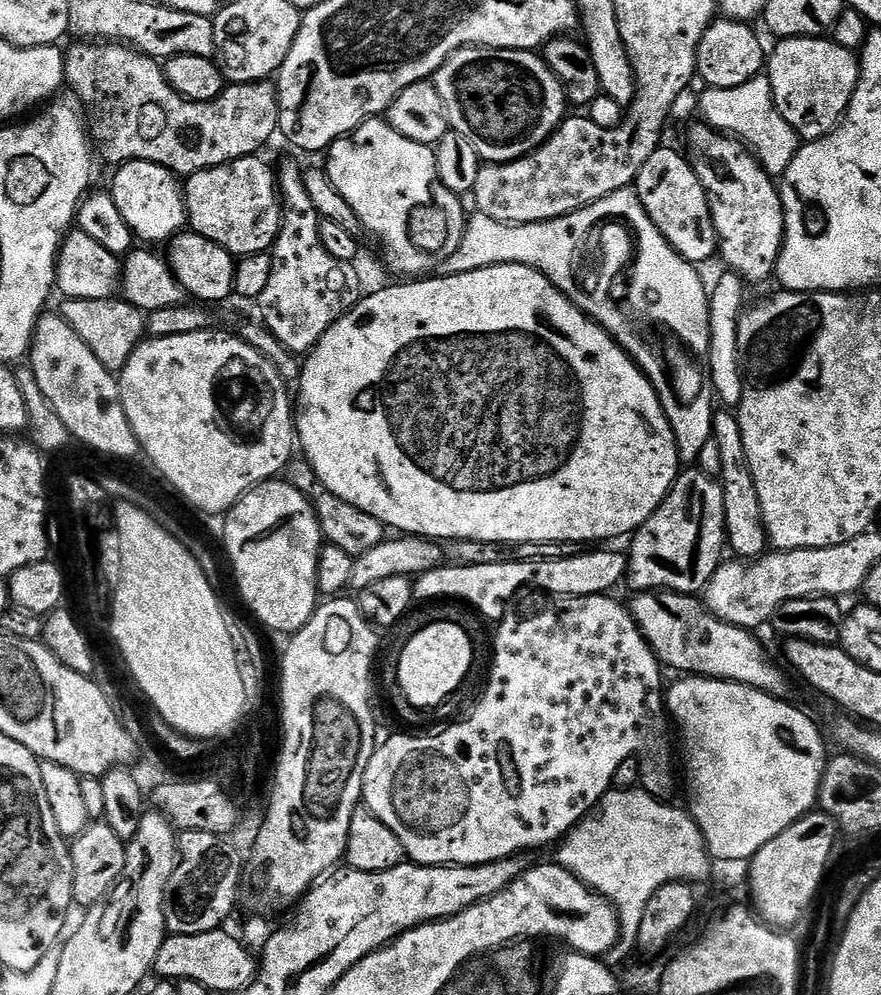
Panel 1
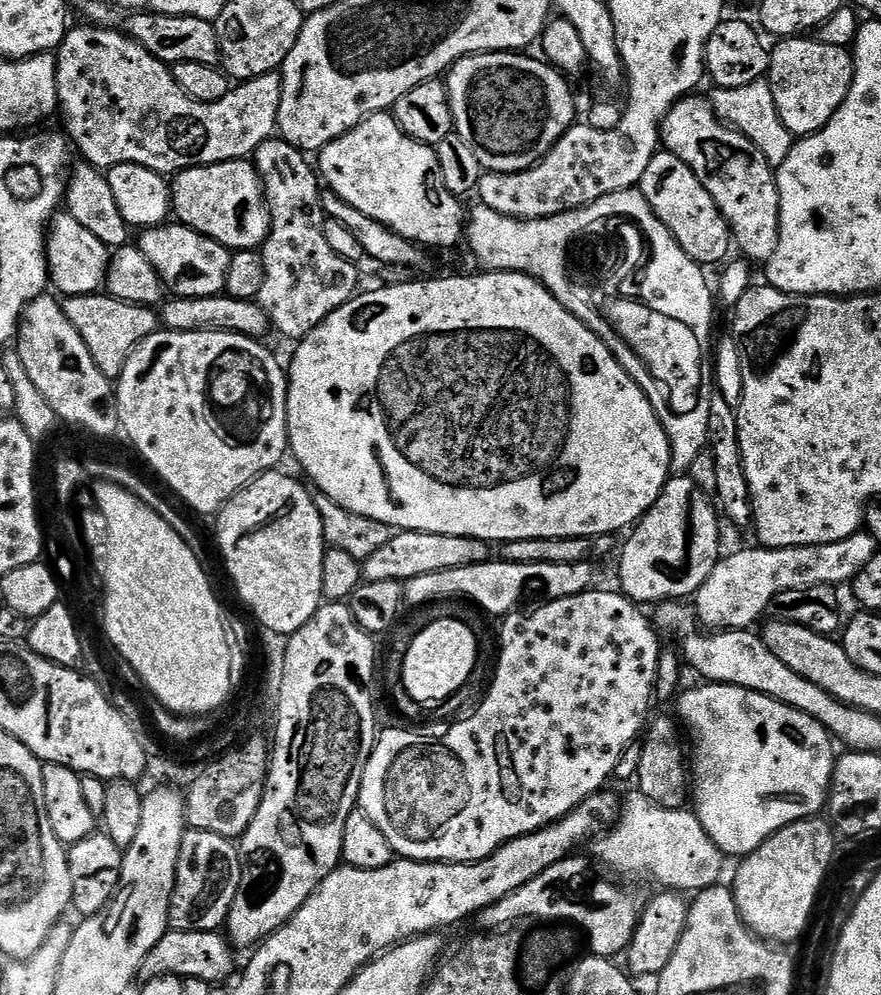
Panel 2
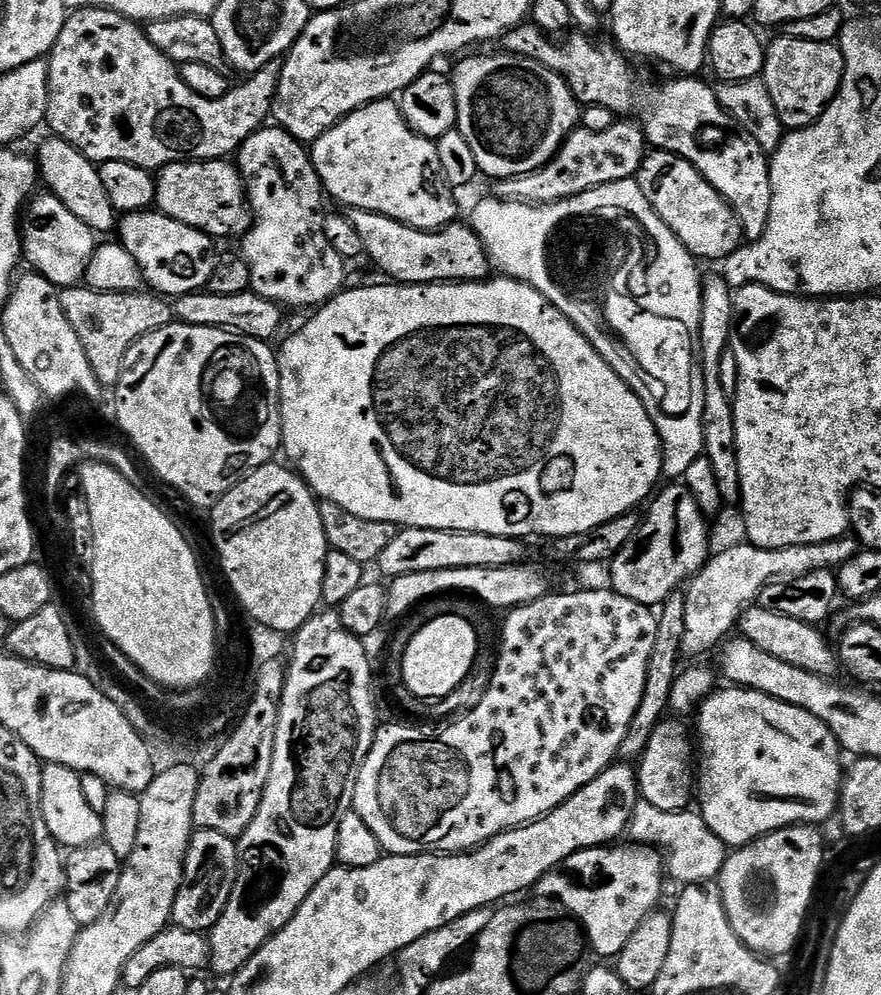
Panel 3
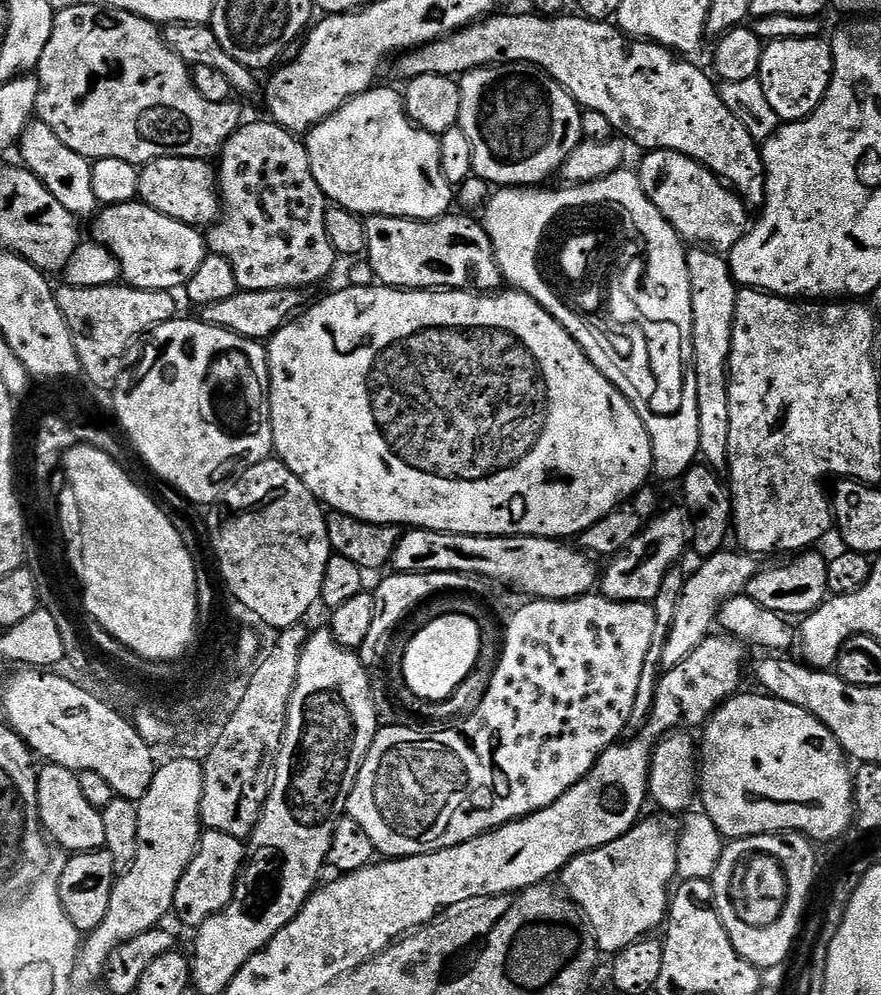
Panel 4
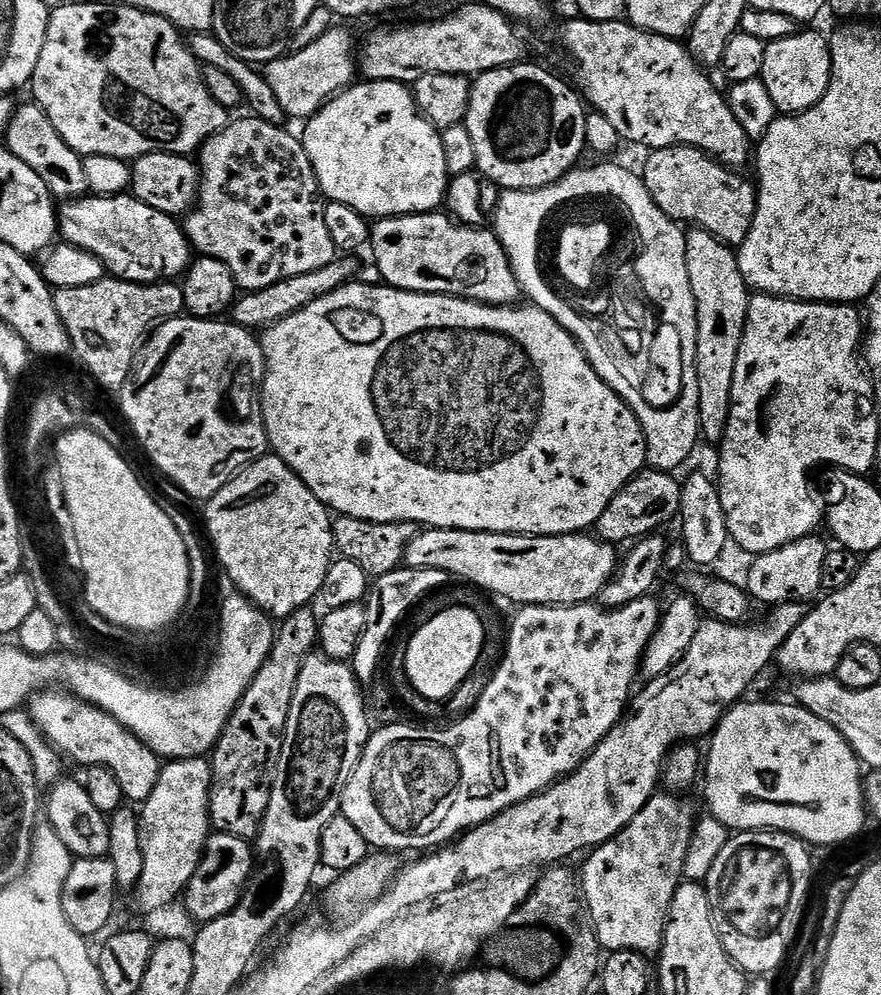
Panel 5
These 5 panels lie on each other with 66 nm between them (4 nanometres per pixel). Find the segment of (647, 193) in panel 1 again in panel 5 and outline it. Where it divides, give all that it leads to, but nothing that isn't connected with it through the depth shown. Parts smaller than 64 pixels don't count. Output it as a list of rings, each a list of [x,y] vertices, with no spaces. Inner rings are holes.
[[[657,148],[644,164],[642,179],[646,190],[650,190],[650,198],[660,207],[671,220],[684,226],[703,228],[714,234],[719,240],[729,246],[739,246],[746,242],[746,234],[750,234],[752,215],[756,213],[757,185],[744,177],[739,171],[728,168],[719,160],[700,152],[696,148]]]

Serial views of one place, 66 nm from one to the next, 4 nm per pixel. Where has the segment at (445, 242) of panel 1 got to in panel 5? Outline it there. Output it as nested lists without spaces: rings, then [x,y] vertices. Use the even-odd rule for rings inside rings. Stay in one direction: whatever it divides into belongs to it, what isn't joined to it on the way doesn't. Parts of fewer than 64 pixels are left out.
[[[393,80],[353,83],[309,116],[303,128],[304,149],[321,193],[331,203],[345,204],[369,218],[434,212],[445,203],[450,177],[442,138],[421,116],[409,85]]]

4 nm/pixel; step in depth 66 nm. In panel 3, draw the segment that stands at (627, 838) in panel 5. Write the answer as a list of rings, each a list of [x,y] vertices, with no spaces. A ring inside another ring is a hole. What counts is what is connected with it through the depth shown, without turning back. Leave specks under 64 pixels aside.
[[[601,846],[575,852],[569,860],[564,861],[562,870],[546,873],[534,889],[535,895],[541,896],[541,901],[557,900],[568,911],[565,913],[569,917],[579,920],[588,937],[591,951],[609,958],[619,956],[626,942],[630,942],[630,936],[642,926],[644,919],[657,911],[659,904],[656,903],[664,892],[666,881],[666,864],[657,849],[651,846],[616,847],[620,846]]]

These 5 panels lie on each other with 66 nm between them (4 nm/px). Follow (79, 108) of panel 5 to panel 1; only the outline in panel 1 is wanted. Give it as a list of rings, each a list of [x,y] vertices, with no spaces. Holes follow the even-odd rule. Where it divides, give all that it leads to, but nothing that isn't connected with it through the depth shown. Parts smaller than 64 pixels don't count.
[[[76,42],[76,45],[72,49],[67,49],[64,58],[64,79],[67,87],[69,89],[72,87],[73,94],[84,103],[82,112],[86,117],[87,123],[90,125],[90,136],[94,141],[95,147],[98,149],[99,159],[101,161],[109,160],[112,166],[119,166],[126,160],[145,160],[146,162],[154,162],[163,168],[168,168],[171,172],[176,173],[177,177],[187,178],[207,168],[222,166],[223,164],[230,163],[232,160],[241,160],[244,156],[257,155],[261,151],[259,148],[272,135],[275,137],[280,127],[280,103],[278,102],[275,83],[269,82],[268,80],[259,80],[257,84],[234,84],[225,87],[222,95],[214,98],[210,102],[185,100],[183,96],[178,95],[168,84],[168,80],[164,76],[163,67],[157,61],[153,60],[151,56],[143,56],[136,49],[127,46],[113,43],[109,43],[107,46],[97,46],[92,42]]]

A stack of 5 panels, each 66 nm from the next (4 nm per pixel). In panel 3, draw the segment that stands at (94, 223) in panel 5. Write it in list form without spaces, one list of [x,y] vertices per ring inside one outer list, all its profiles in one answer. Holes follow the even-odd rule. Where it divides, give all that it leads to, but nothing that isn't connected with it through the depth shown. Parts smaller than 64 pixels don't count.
[[[145,210],[121,215],[118,220],[119,232],[119,243],[124,245],[130,258],[138,262],[143,283],[153,293],[175,298],[208,288],[216,269],[218,251],[212,245],[215,244],[213,237],[207,236],[202,230],[186,226],[159,210]]]

